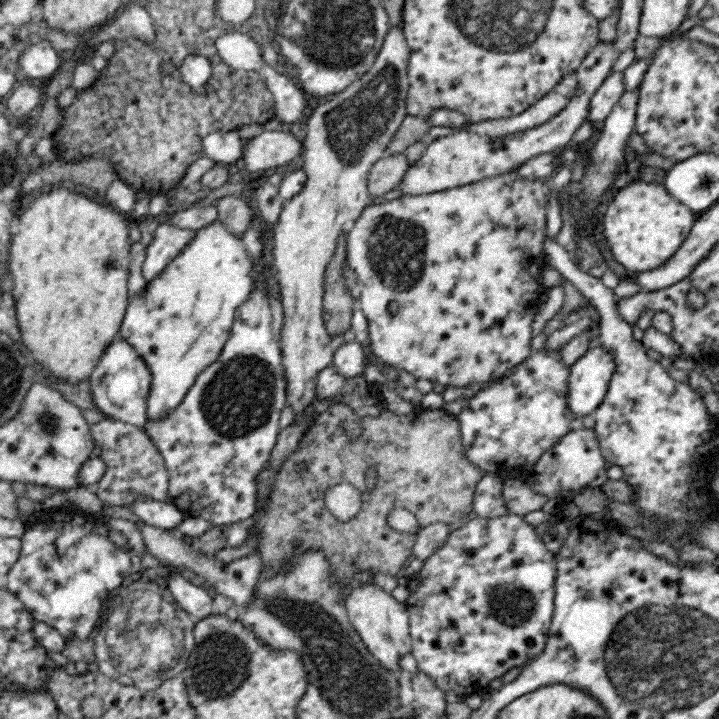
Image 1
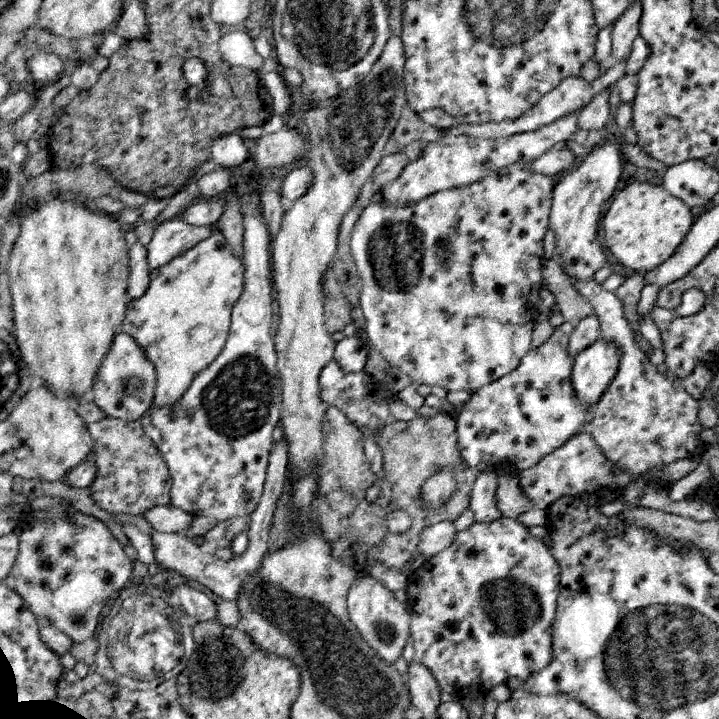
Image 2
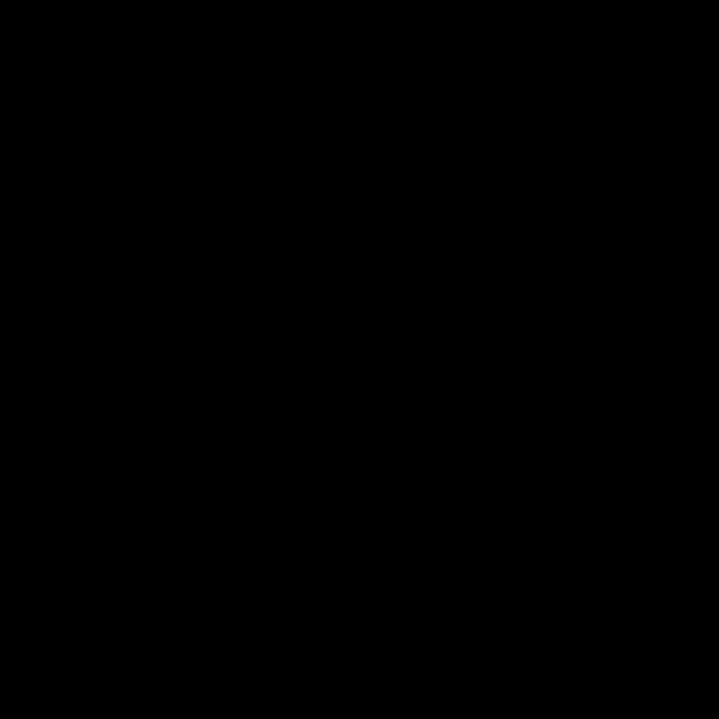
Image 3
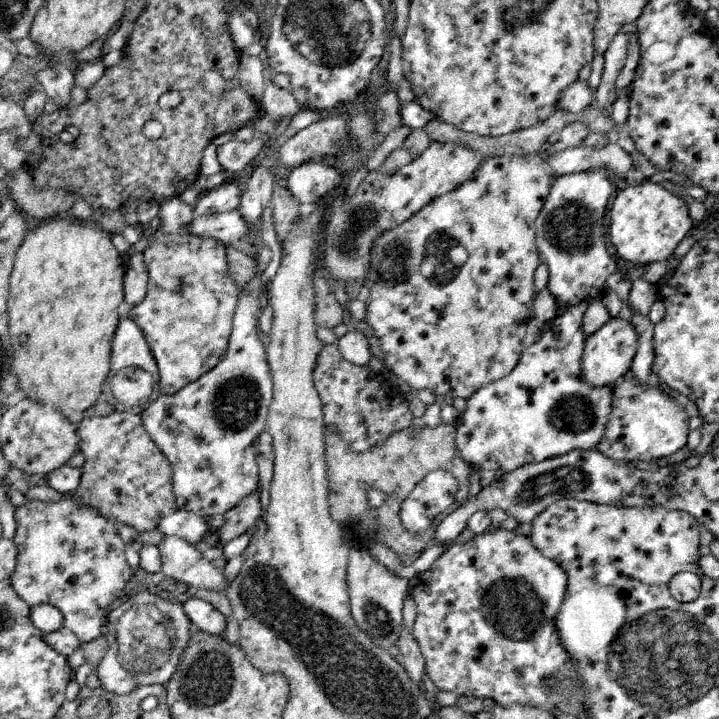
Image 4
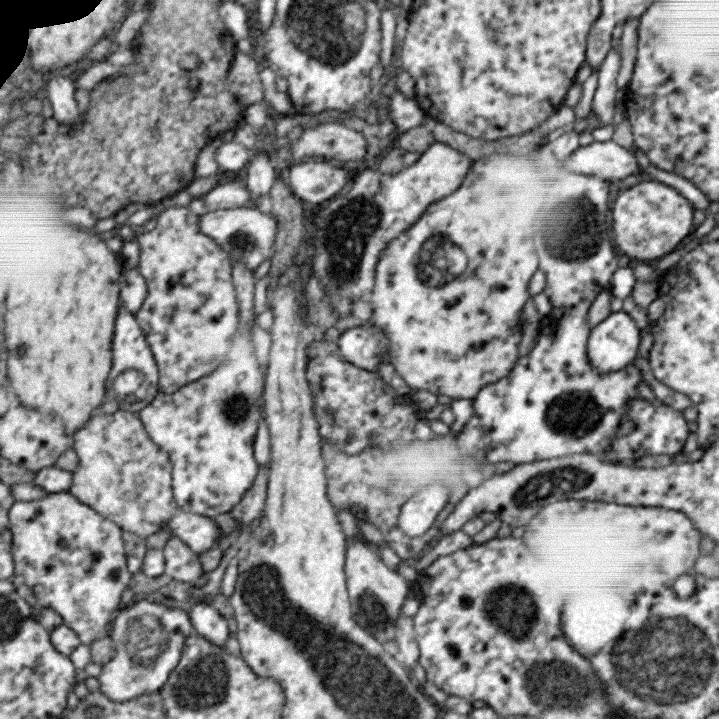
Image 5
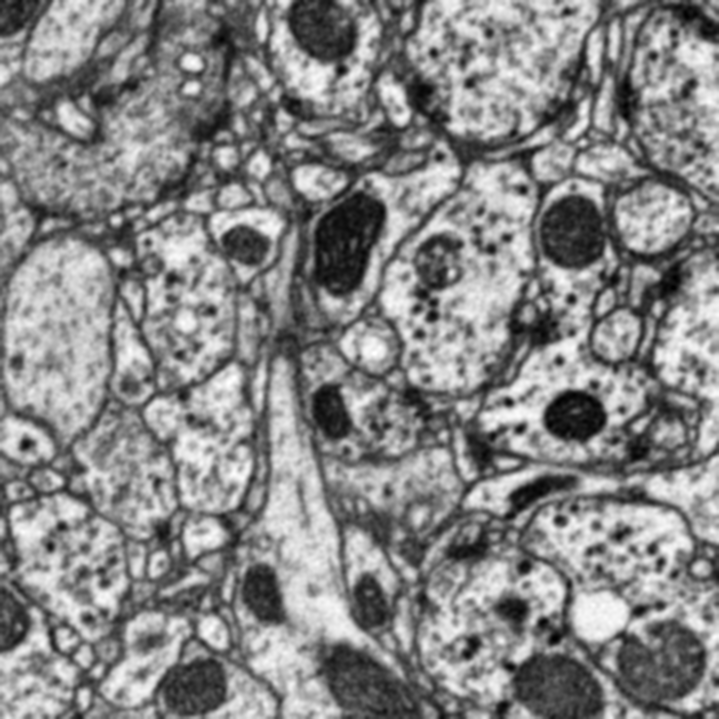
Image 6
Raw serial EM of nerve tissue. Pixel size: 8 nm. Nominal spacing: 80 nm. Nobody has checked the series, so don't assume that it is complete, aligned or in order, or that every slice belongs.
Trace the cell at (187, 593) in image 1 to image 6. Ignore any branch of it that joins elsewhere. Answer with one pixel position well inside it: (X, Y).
(211, 628)

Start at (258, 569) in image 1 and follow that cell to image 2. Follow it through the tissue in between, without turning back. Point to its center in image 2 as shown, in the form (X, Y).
(175, 552)

